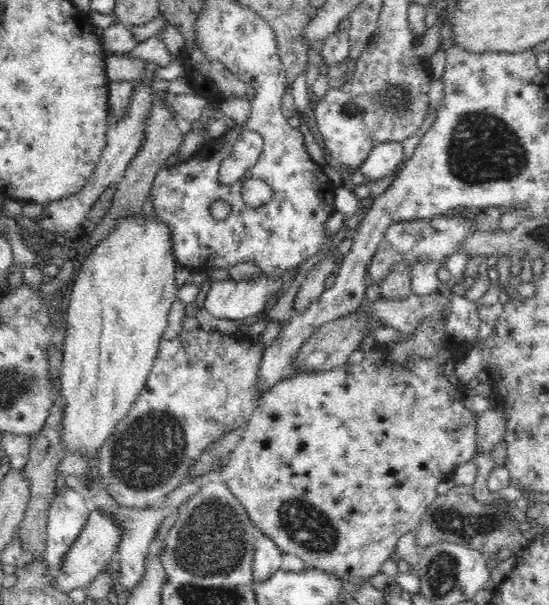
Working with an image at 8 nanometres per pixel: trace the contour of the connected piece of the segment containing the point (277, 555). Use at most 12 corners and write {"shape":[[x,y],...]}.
{"shape":[[267,536],[254,544],[253,579],[281,569],[284,552]]}

